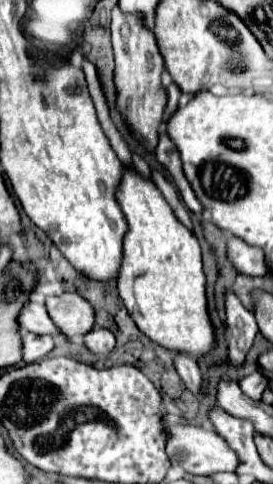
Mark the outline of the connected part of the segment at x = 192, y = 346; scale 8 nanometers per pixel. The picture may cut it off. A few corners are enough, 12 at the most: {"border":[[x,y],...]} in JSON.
{"border":[[123,168],[117,288],[153,342],[193,358],[215,334],[197,238]]}

